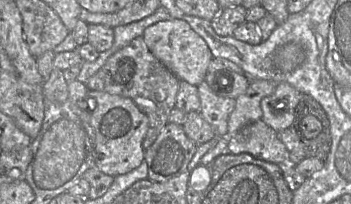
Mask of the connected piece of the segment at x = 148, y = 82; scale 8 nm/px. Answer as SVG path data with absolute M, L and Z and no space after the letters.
M143 37L133 39L127 46L111 55L105 64L85 83L88 90L102 91L131 98L148 118L148 130L143 140L146 151L168 122L175 107L180 80L149 51Z

